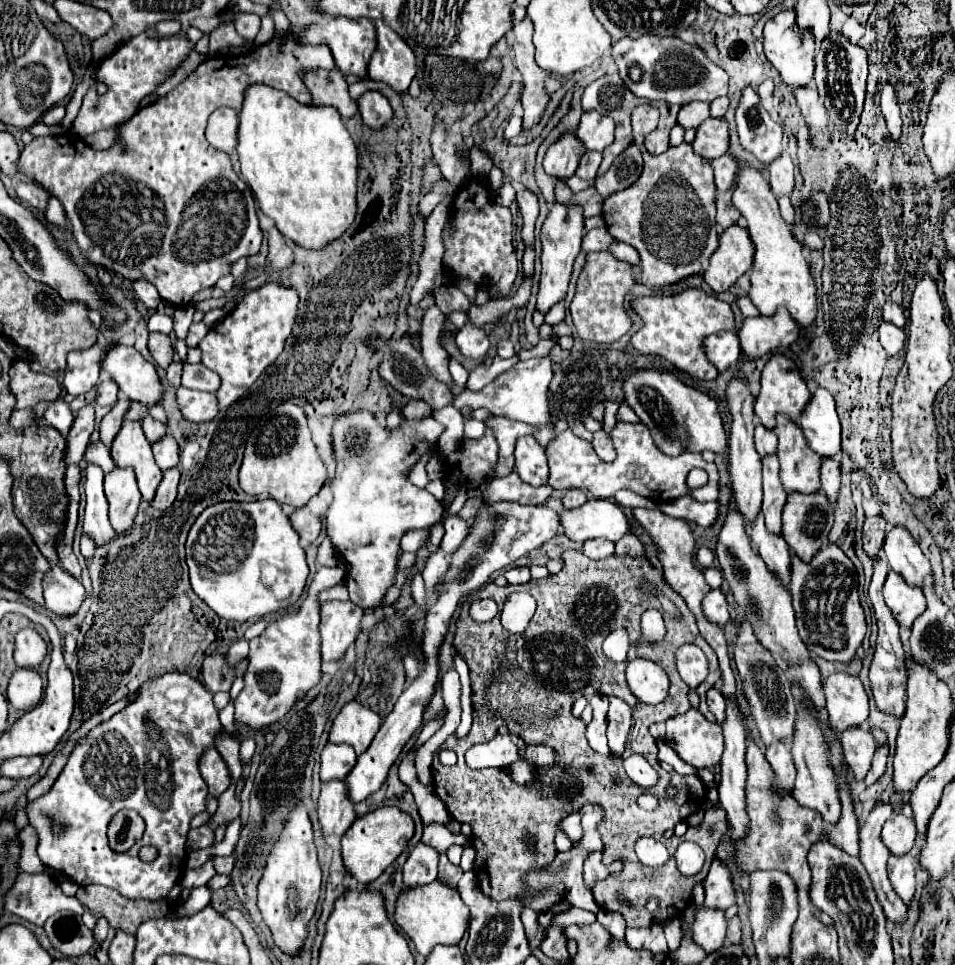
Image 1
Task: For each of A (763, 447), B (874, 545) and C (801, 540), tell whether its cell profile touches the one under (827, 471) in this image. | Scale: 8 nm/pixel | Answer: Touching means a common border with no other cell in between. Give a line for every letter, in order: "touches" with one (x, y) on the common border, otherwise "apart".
A: apart
B: apart
C: touches (827, 498)

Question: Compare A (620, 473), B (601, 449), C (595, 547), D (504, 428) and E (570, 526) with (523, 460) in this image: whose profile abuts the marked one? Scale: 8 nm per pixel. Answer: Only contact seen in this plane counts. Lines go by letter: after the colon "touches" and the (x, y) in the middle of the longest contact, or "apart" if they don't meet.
A: touches (548, 466)
B: apart
C: apart
D: touches (514, 448)
E: apart

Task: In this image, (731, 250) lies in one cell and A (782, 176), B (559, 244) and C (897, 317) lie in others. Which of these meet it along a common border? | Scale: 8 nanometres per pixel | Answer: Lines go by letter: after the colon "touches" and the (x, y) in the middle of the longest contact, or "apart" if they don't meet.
A: apart
B: apart
C: apart

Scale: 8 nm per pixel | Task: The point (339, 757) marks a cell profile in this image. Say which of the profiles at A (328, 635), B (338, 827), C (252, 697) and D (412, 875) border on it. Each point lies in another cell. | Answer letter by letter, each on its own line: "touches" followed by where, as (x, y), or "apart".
A: apart
B: touches (333, 780)
C: apart
D: apart

